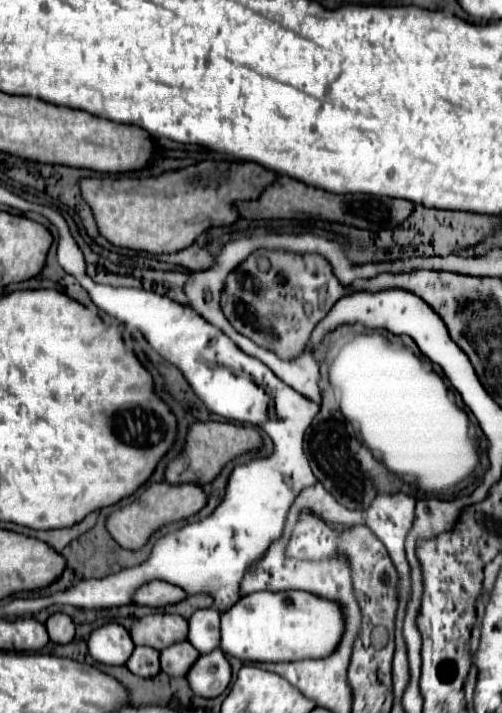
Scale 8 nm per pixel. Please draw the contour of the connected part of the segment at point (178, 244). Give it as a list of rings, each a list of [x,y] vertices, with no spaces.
[[[202,160],[186,170],[162,174],[158,178],[84,178],[80,180],[82,196],[94,210],[98,230],[114,246],[144,250],[152,254],[174,254],[196,242],[196,238],[212,226],[232,226],[238,222],[234,208],[236,200],[256,200],[260,194],[278,180],[278,174],[256,164],[240,160]]]

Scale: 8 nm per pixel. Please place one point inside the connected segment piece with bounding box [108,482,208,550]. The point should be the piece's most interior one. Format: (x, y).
(160, 504)

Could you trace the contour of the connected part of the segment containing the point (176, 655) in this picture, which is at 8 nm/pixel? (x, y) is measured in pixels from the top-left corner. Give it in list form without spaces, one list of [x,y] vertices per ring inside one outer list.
[[[178,642],[160,652],[162,670],[170,676],[186,676],[188,670],[198,660],[198,656],[200,654],[198,654],[198,650],[194,650],[194,646],[190,646],[188,642]]]

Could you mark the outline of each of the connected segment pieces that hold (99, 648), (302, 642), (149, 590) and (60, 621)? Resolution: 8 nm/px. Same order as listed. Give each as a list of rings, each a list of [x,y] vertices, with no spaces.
[[[106,624],[94,630],[88,640],[90,656],[100,664],[110,664],[110,666],[126,664],[134,648],[136,646],[130,638],[130,632],[120,624]]]
[[[282,590],[282,592],[252,592],[242,596],[228,612],[222,614],[222,642],[224,654],[252,662],[282,662],[282,660],[306,660],[328,658],[336,652],[346,632],[346,614],[338,602],[320,598],[306,590]]]
[[[152,580],[152,582],[144,584],[134,594],[134,604],[160,608],[160,606],[182,602],[184,598],[186,598],[186,592],[182,588],[178,588],[174,584],[168,584],[168,582],[162,582],[162,580]]]
[[[56,612],[56,614],[52,614],[48,618],[46,630],[50,634],[50,640],[56,642],[56,644],[68,644],[74,638],[74,634],[76,634],[76,626],[70,620],[70,616],[60,614],[60,612]]]

